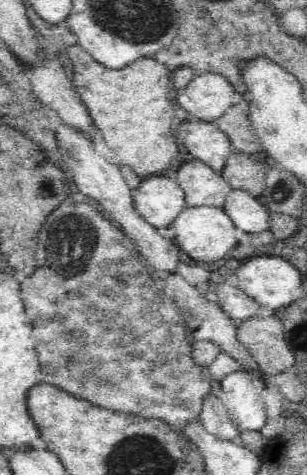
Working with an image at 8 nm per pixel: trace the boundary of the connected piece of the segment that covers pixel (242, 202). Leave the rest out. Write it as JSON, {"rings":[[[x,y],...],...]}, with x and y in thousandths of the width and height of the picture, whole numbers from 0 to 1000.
{"rings":[[[756,398],[726,440],[759,463],[765,478],[795,488],[834,493],[876,480],[883,446],[808,402]]]}

